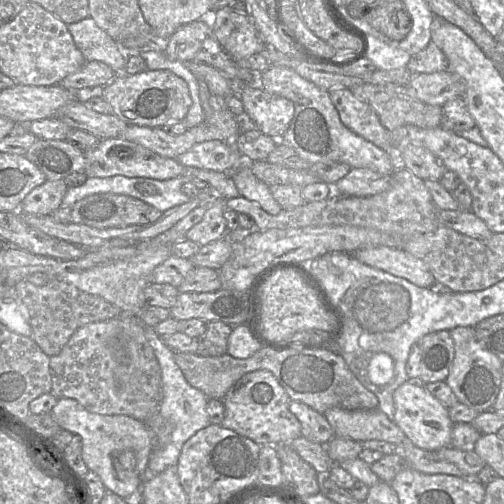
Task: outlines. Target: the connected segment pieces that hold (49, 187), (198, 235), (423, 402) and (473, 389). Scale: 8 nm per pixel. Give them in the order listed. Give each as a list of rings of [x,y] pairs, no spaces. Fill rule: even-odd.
[[[46,180],[35,187],[23,200],[21,213],[48,215],[60,208],[62,199],[68,190],[64,180]]]
[[[215,199],[202,220],[186,233],[185,238],[204,246],[223,237],[227,232],[227,222],[224,218],[225,201]]]
[[[408,380],[395,390],[393,400],[395,406],[393,422],[414,446],[426,451],[438,451],[450,446],[454,423],[449,417],[448,408],[431,395],[424,385]]]
[[[459,326],[450,330],[450,334],[455,353],[446,383],[461,404],[479,413],[491,410],[499,393],[503,362],[480,345],[474,327]]]

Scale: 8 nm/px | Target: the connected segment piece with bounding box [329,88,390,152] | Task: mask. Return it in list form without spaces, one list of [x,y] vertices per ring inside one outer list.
[[[335,88],[329,91],[329,95],[345,127],[390,152],[390,131],[381,124],[370,105],[356,98],[349,88]]]

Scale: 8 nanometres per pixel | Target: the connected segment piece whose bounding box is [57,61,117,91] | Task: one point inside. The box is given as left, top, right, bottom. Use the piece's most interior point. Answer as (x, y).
(91, 74)

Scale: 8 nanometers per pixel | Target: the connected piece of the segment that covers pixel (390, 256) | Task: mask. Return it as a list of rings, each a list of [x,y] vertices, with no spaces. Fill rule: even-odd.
[[[375,246],[358,249],[351,253],[360,262],[404,278],[424,288],[432,287],[436,280],[419,258],[399,248]]]

